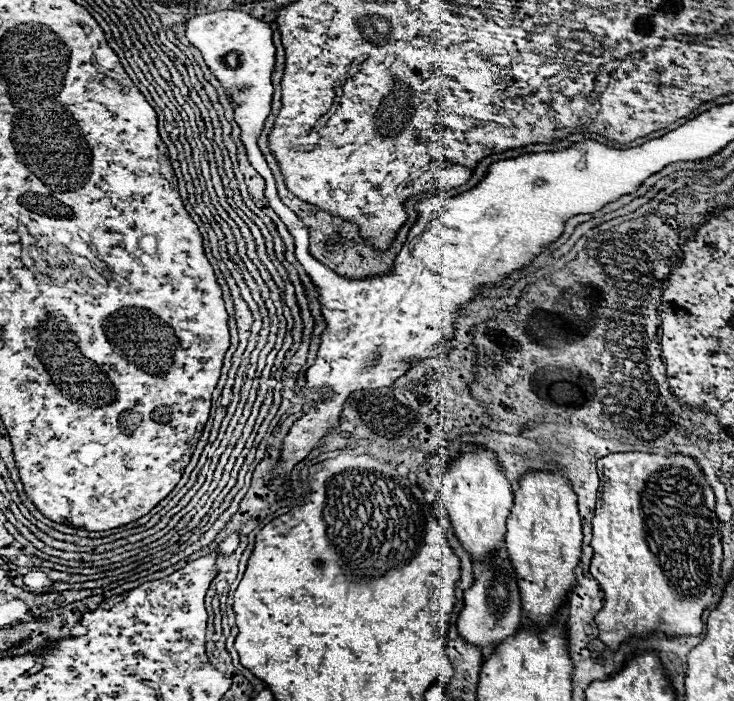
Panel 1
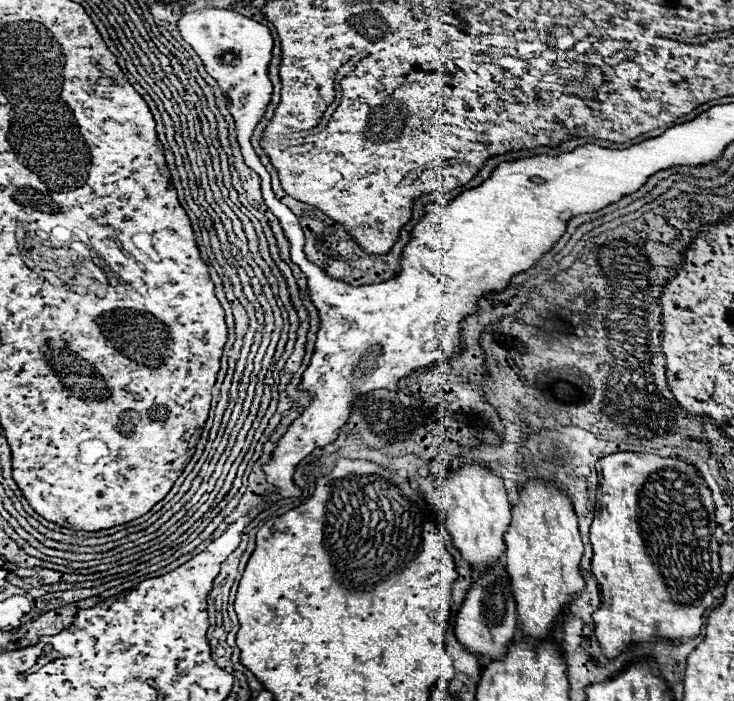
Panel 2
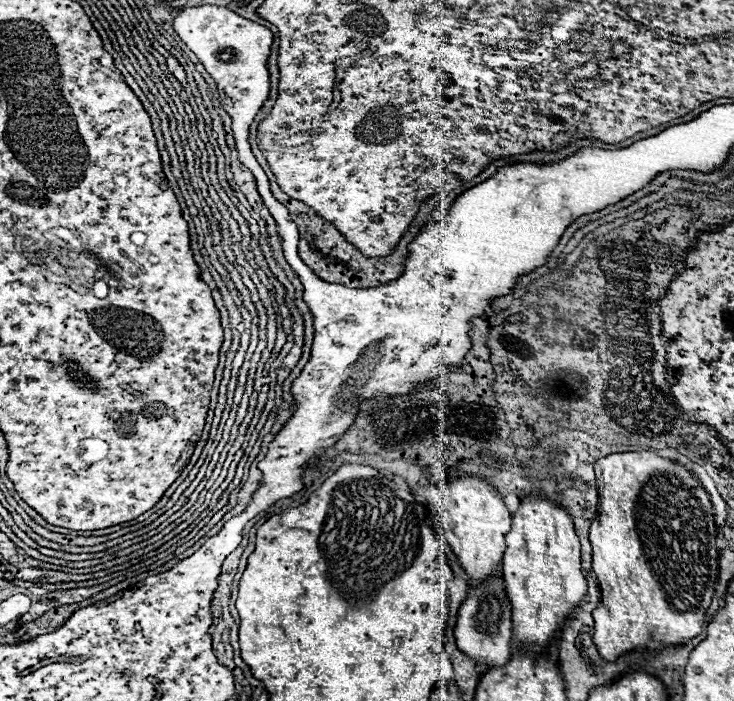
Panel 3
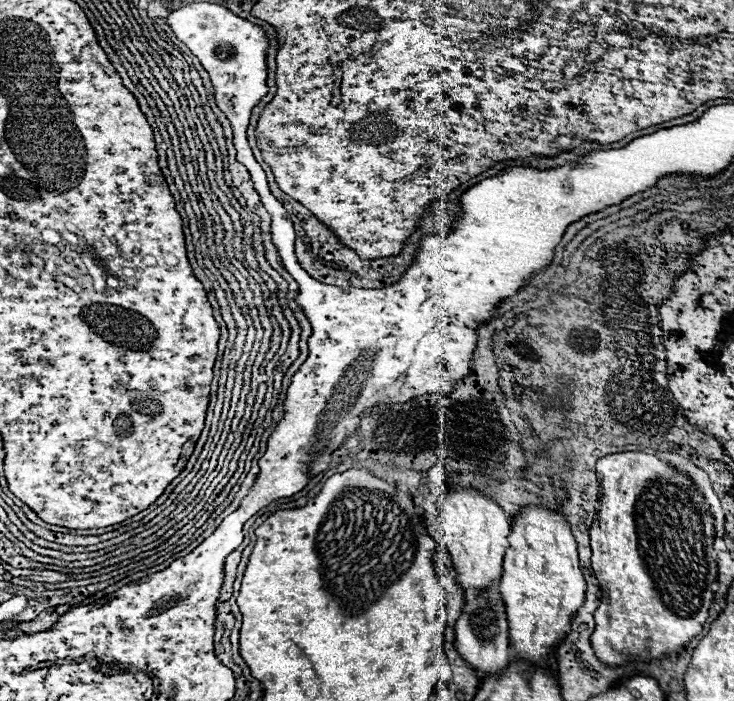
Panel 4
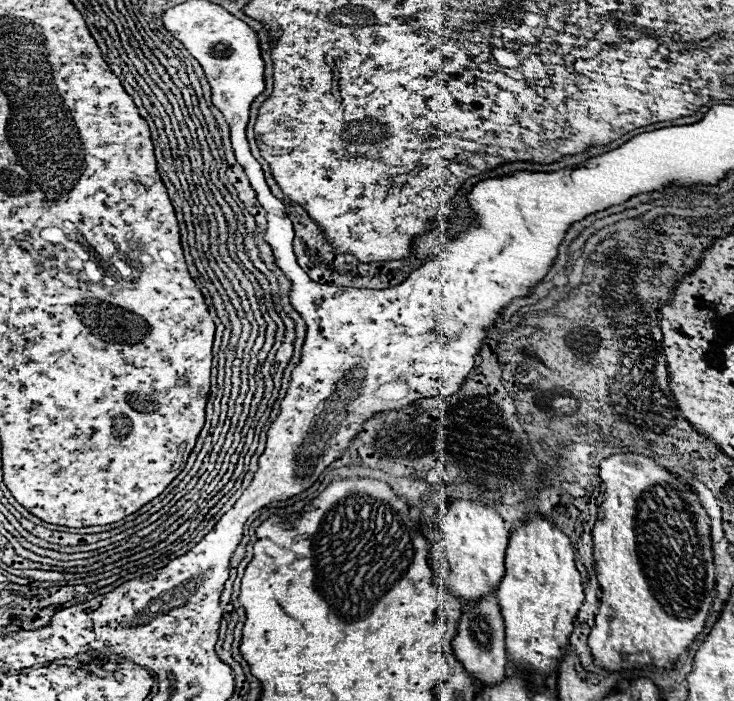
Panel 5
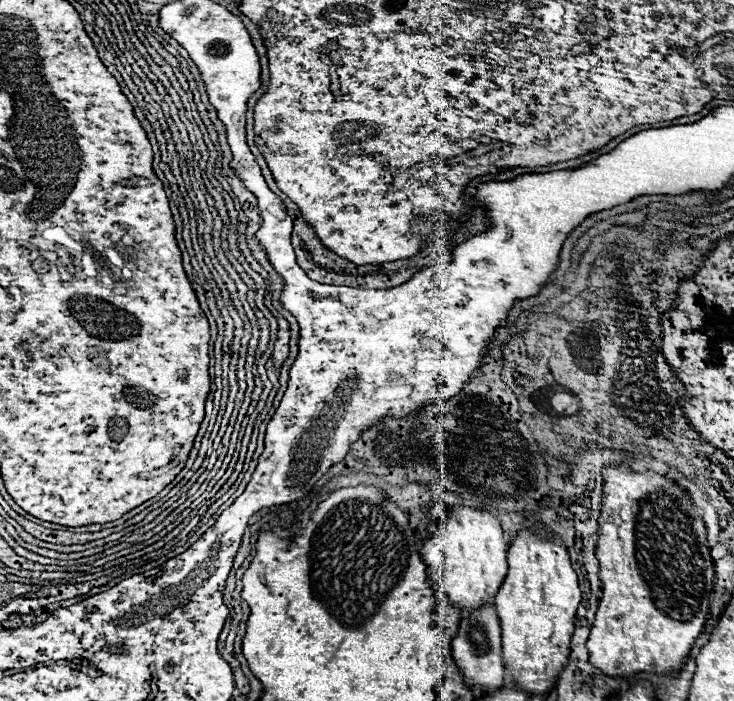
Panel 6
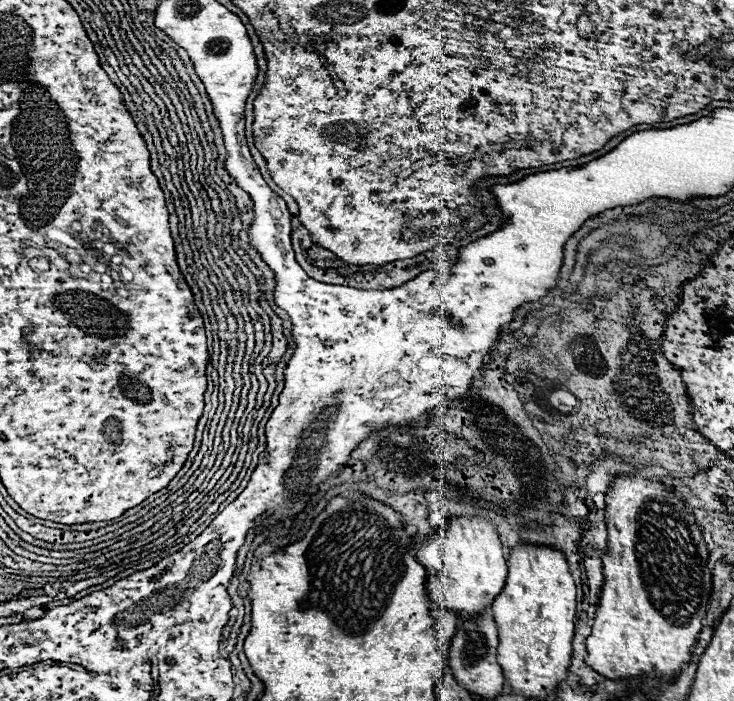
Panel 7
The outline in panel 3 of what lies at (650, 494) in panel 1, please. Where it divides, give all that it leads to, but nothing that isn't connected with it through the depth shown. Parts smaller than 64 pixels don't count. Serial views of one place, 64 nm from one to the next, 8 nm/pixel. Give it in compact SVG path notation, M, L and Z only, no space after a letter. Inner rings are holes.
M618 452L604 456L596 460L596 478L598 478L598 512L590 526L590 542L592 542L592 570L598 576L598 586L602 592L600 606L594 610L594 644L598 646L598 652L608 662L614 662L618 656L630 652L630 650L642 650L652 648L658 650L668 644L680 644L680 640L690 640L702 632L706 610L714 596L714 584L718 580L718 550L716 550L716 524L712 514L712 502L708 498L708 492L702 488L698 478L692 476L682 464L660 458L652 452Z

